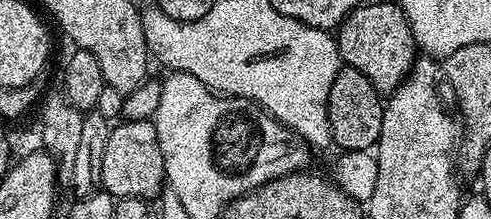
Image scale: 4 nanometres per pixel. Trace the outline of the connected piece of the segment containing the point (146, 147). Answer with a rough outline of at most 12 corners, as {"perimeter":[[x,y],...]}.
{"perimeter":[[153,120],[122,121],[101,188],[149,202],[166,185]]}

